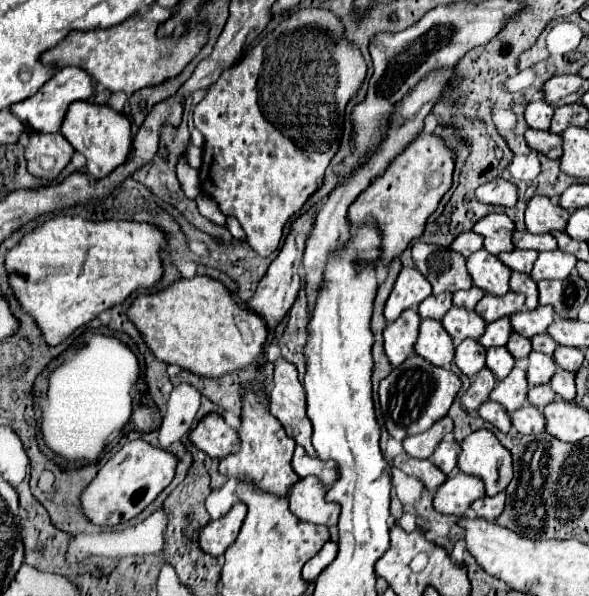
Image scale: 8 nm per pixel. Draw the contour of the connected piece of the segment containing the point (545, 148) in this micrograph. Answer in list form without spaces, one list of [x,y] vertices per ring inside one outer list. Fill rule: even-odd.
[[[528,129],[524,133],[530,149],[540,151],[544,155],[548,155],[550,159],[560,159],[562,155],[562,135],[550,133],[550,131],[532,131]]]

